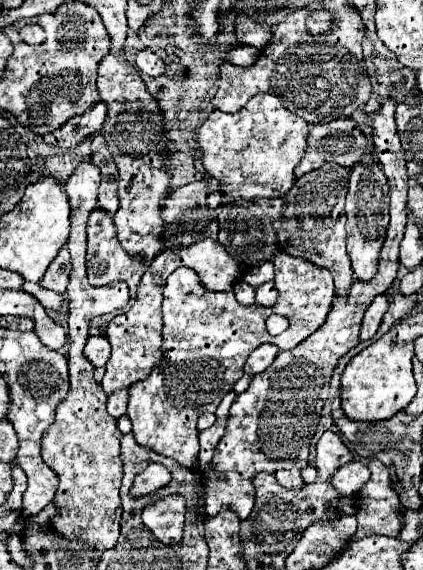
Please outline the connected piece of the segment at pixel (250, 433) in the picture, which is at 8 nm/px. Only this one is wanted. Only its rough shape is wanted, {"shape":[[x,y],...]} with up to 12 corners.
{"shape":[[395,101],[373,119],[391,221],[379,271],[237,395],[205,513],[247,519],[253,477],[303,487],[337,361],[397,277],[407,169]]}

